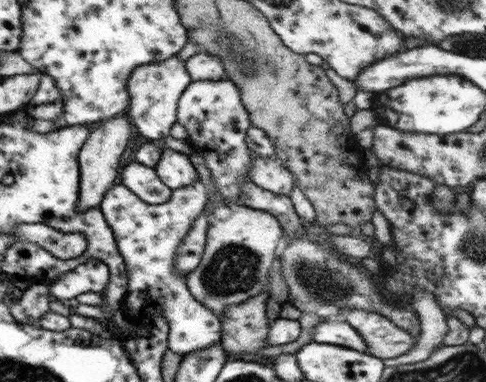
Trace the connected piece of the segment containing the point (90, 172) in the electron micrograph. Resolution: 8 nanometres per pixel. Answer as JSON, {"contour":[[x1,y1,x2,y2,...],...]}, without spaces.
{"contour":[[124,116,95,124,82,149,82,212,98,207,118,178,120,158,132,136,132,124]]}

